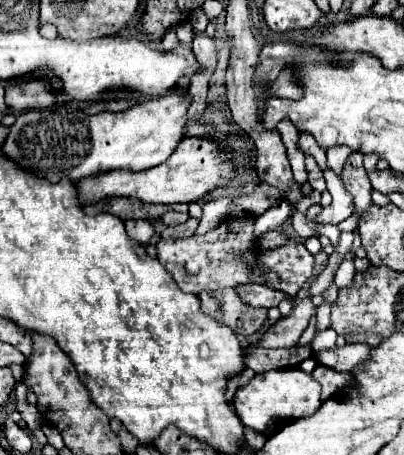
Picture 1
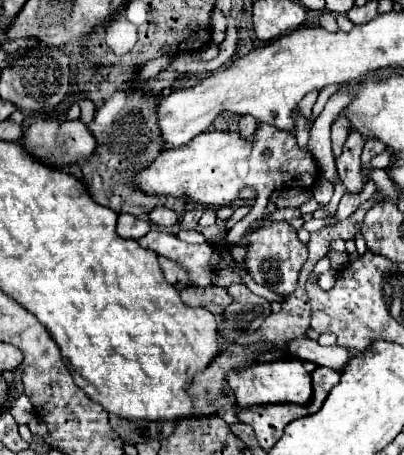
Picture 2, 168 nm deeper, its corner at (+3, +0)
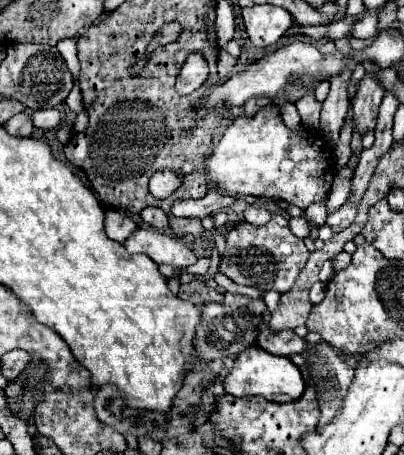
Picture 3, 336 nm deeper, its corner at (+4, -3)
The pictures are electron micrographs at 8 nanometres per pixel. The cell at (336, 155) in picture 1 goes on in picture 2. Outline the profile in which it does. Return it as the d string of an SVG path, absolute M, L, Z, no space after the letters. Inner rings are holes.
M337 118L331 126L331 140L333 140L333 154L335 156L341 154L341 148L347 140L347 134L349 134L349 122L345 122L345 118Z

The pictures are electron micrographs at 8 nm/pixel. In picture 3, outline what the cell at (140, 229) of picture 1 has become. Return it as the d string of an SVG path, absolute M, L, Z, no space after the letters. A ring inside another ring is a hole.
M106 209L104 227L106 227L106 235L118 243L124 243L138 229L136 221L128 213L116 209Z

